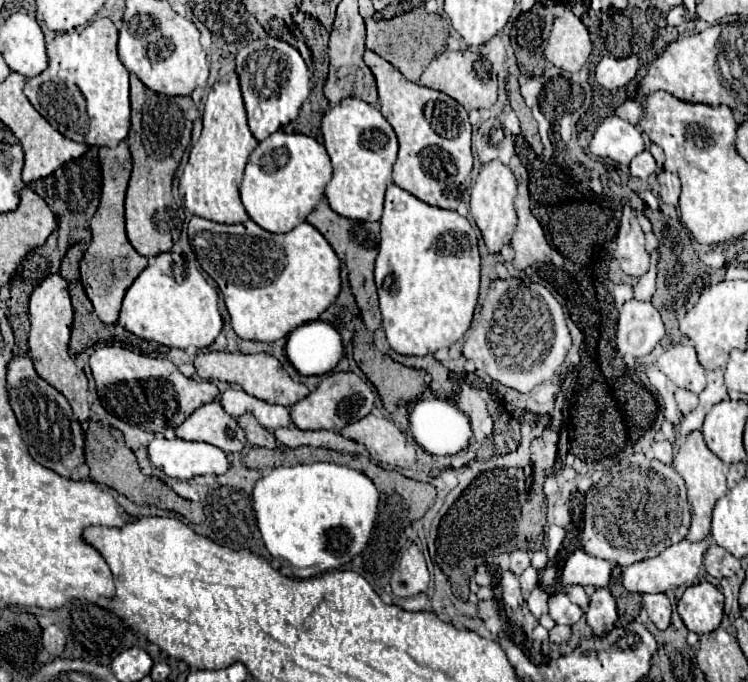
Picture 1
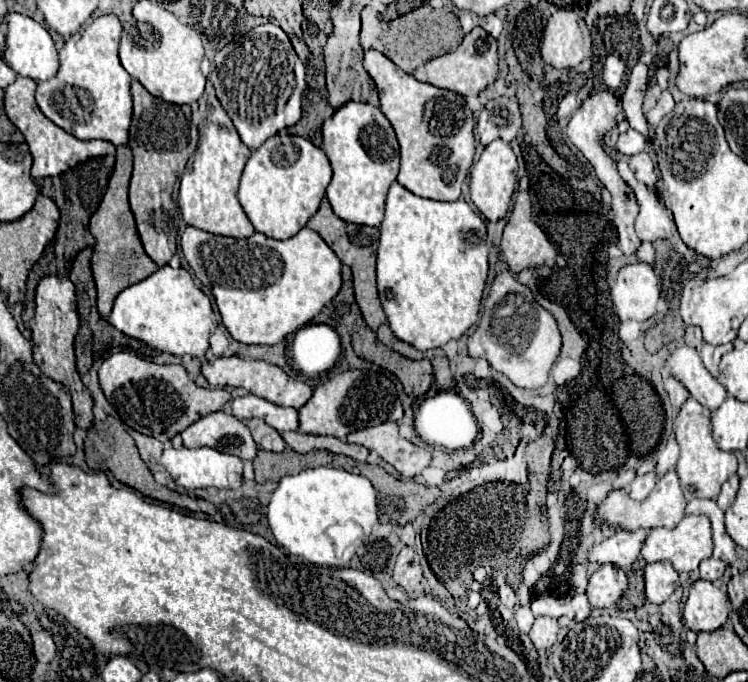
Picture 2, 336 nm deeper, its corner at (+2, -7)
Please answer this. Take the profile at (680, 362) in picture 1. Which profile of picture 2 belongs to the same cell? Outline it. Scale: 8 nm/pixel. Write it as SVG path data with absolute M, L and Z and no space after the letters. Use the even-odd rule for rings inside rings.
M679 346L667 358L667 368L699 404L715 410L727 398L727 390L707 372L699 354L691 346Z

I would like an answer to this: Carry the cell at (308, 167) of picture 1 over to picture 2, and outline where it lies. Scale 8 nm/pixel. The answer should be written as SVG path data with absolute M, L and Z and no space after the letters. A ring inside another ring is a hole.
M283 132L265 140L247 160L239 184L239 202L257 232L275 240L287 240L317 212L329 182L331 164L325 152L301 136Z

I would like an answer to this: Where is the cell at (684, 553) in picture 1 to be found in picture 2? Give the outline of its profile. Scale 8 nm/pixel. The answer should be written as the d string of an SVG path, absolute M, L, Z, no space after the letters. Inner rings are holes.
M689 514L685 516L675 530L667 530L667 528L657 528L653 532L647 534L643 548L641 548L641 556L647 564L653 562L671 562L671 566L679 572L679 574L687 574L699 568L699 562L709 558L713 554L713 540L711 540L711 524L705 516L695 516Z

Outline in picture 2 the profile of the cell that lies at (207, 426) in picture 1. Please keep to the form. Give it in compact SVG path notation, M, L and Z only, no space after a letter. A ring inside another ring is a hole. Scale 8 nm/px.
M223 410L193 422L185 432L181 432L181 438L187 448L209 446L213 450L239 456L241 460L253 460L257 454L257 444L253 442L249 428Z

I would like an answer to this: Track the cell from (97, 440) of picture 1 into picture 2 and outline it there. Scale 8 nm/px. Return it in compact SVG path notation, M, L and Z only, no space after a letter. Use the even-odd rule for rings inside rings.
M109 416L107 420L103 422L95 422L89 430L87 430L87 438L85 438L85 456L87 456L87 466L91 470L109 470L117 482L121 484L127 484L129 488L135 488L137 492L141 492L143 496L149 496L153 500L159 500L159 502L167 502L167 504L173 504L177 508L183 508L183 510L189 510L189 512L203 512L207 516L213 516L217 510L211 502L207 500L199 500L199 498L189 498L185 494L177 494L161 484L157 484L149 472L149 468L145 466L145 462L141 460L137 448L135 448L135 442L133 438L127 434L125 426L121 424L119 418L113 418Z

